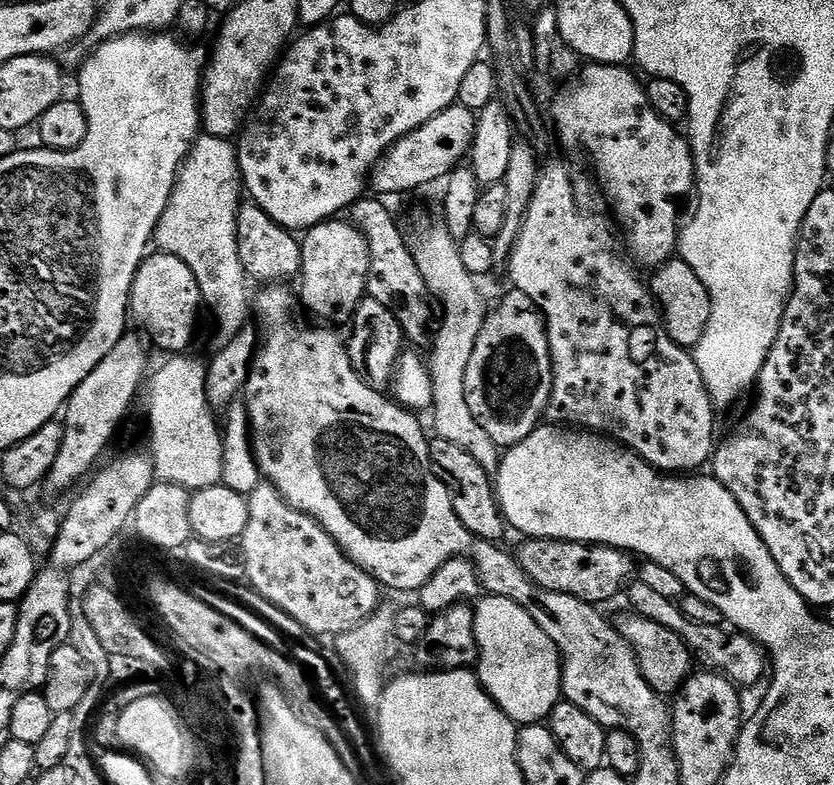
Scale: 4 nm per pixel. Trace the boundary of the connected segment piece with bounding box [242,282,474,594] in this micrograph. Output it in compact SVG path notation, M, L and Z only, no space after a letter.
M277 282L259 289L261 292L254 296L254 312L260 315L258 332L262 339L259 341L256 356L252 359L252 369L248 375L248 380L244 384L242 401L248 407L248 420L252 423L252 439L254 445L254 455L256 464L260 470L260 475L267 483L273 484L288 500L290 506L302 510L308 516L313 516L316 521L330 534L338 546L354 561L358 566L362 566L377 582L385 589L393 588L396 592L419 593L426 582L441 568L446 562L471 553L474 537L472 533L462 526L458 514L454 514L454 506L450 502L450 494L446 486L436 477L432 470L432 459L428 457L429 437L424 437L424 428L420 425L420 420L415 411L403 406L396 408L380 408L380 396L375 387L369 384L367 379L352 364L352 359L348 353L348 345L345 337L339 336L335 332L335 327L320 326L315 328L312 324L303 324L296 320L296 308L298 300L283 283Z

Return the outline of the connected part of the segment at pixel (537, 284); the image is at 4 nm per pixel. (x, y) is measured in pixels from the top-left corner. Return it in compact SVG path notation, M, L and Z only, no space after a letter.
M548 160L539 165L536 173L536 185L524 214L524 221L520 223L516 241L508 255L506 267L508 276L512 279L511 287L515 291L526 294L530 302L540 309L544 323L548 325L548 345L552 355L552 389L548 399L546 416L549 421L560 426L575 426L580 430L591 430L603 434L628 448L637 456L641 456L651 468L658 468L665 474L692 474L709 463L714 451L712 431L716 428L716 416L710 394L706 390L706 382L702 382L702 374L696 365L695 355L689 349L678 346L674 338L664 329L664 317L652 289L647 283L640 281L641 273L637 265L626 255L625 245L618 235L617 225L602 199L601 193L594 187L591 179L583 180L576 176L576 172L564 160Z

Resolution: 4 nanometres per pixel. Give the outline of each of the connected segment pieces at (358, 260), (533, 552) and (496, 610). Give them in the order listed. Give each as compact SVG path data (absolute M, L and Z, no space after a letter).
M333 218L324 221L322 224L315 224L313 228L307 229L303 233L300 245L300 292L298 288L298 300L304 304L316 316L321 316L321 321L336 322L332 320L351 321L356 313L360 301L365 299L368 287L368 266L370 256L368 254L368 243L355 224L344 218Z
M528 538L520 549L515 549L516 560L522 566L529 578L542 590L554 590L558 594L570 594L587 604L597 606L603 605L603 600L612 600L616 595L621 595L625 586L633 579L634 563L633 557L621 548L608 548L605 544L579 544L569 540L538 540Z
M485 595L474 604L474 652L480 655L480 665L474 668L480 678L480 685L488 692L488 697L512 719L513 724L539 724L547 721L556 704L561 703L560 673L562 662L559 653L534 618L518 602L510 602L505 596Z

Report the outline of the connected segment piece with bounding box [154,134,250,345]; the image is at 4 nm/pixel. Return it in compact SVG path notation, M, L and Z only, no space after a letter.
M201 134L180 165L180 174L176 185L172 187L172 197L168 200L166 210L156 227L154 244L157 249L190 266L190 274L198 282L200 299L203 307L212 311L212 336L217 345L230 342L238 330L245 327L250 316L249 281L244 274L244 267L238 258L238 238L236 237L236 215L242 203L242 181L240 164L236 161L236 150L233 141L228 138Z

